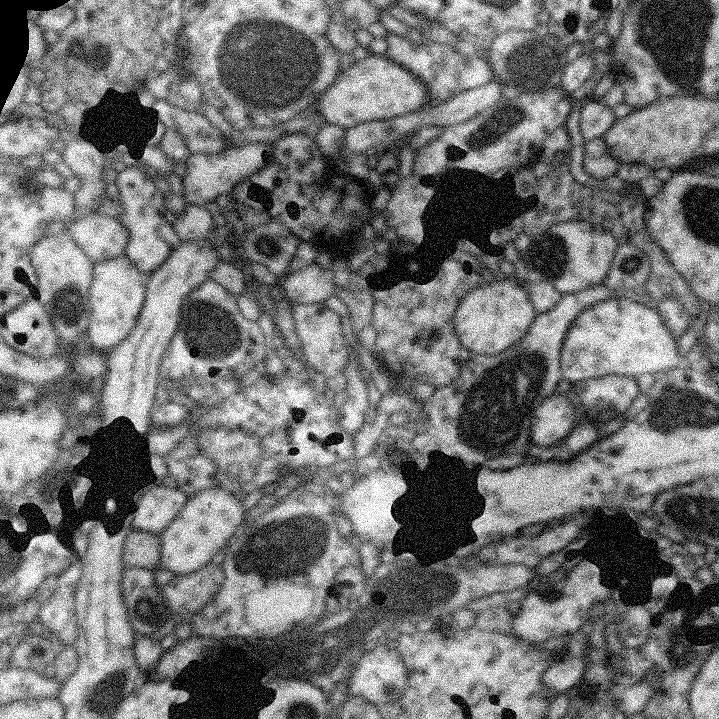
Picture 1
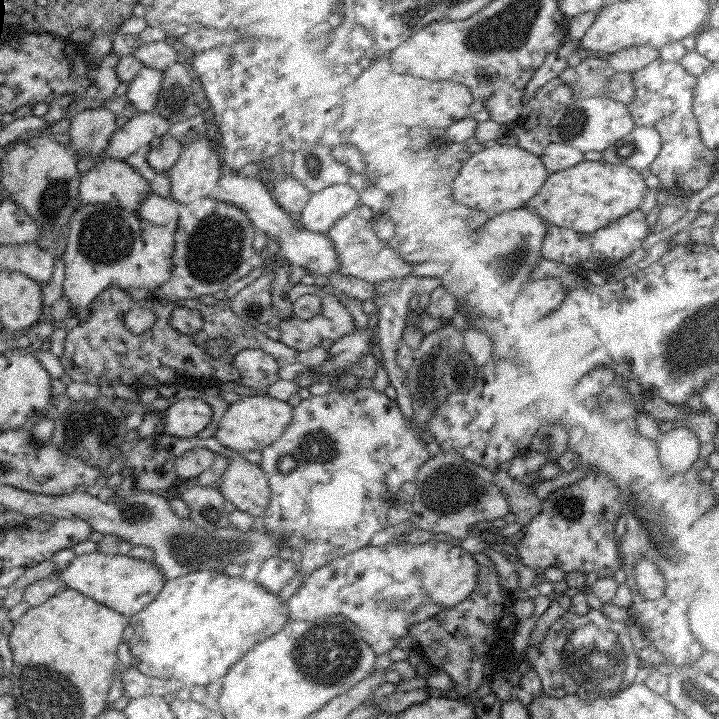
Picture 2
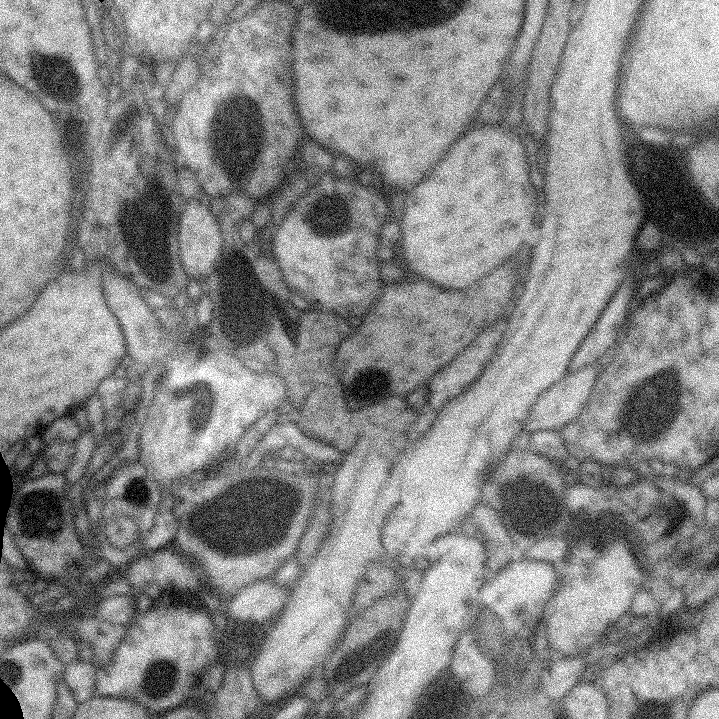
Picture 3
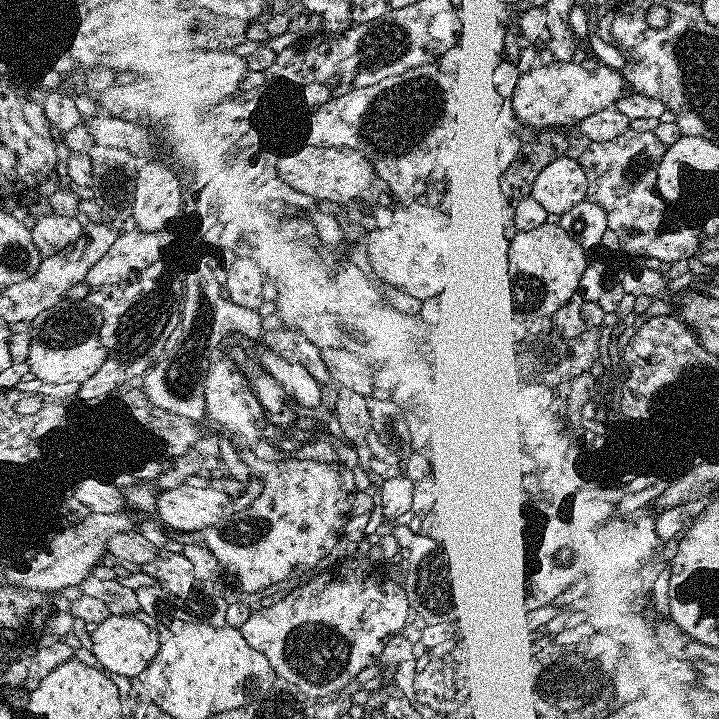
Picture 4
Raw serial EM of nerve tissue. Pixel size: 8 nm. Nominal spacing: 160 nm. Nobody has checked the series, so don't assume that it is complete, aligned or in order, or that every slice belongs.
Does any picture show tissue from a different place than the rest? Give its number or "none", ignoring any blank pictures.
3

